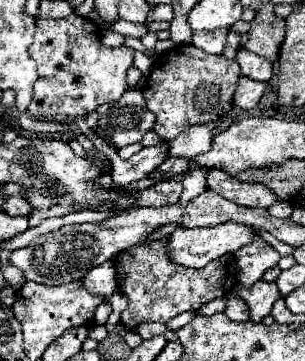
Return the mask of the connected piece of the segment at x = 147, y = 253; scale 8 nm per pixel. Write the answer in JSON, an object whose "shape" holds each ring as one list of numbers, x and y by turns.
{"shape":[[162,240,140,244,130,248,128,252,120,252,114,260,116,274,120,278,120,288,128,296,128,306,122,312,122,324,128,330,134,330,144,322,168,322,182,312,194,312,202,304,226,296,236,286,236,258,226,254,216,258,204,268,186,268,174,264,166,256,166,248,162,248]]}

